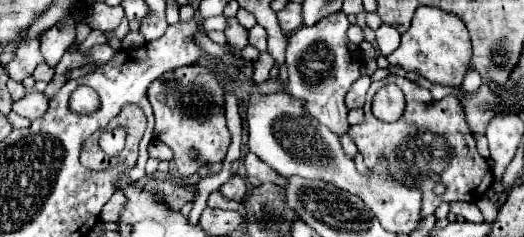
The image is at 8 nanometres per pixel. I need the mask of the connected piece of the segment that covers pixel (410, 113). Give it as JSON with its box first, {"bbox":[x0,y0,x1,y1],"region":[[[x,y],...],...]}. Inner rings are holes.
{"bbox":[348,74,494,216],"region":[[[390,74],[384,80],[370,84],[364,102],[364,120],[358,126],[350,126],[348,134],[362,152],[368,168],[372,168],[378,162],[378,156],[384,154],[390,160],[390,168],[394,168],[394,178],[406,180],[406,184],[418,184],[418,188],[422,188],[422,216],[430,216],[440,202],[478,202],[494,182],[488,162],[476,150],[476,142],[464,120],[460,100],[456,96],[446,96],[440,102],[432,102],[430,90],[418,88],[414,82],[402,76]],[[390,82],[402,88],[406,96],[406,112],[398,122],[392,124],[374,118],[370,110],[378,84]],[[438,182],[446,184],[442,198],[438,198],[432,190]]]}

